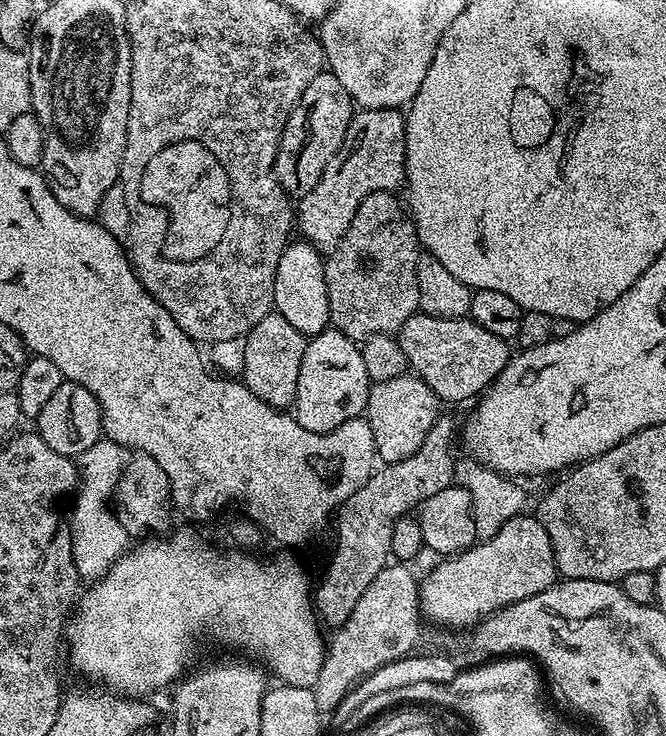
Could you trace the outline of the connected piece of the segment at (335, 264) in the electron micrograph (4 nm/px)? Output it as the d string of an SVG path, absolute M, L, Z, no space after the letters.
M372 192L358 206L350 230L338 242L338 246L324 261L326 290L330 298L330 324L355 342L363 342L369 336L387 336L399 333L406 318L415 316L420 307L416 259L422 255L418 247L416 225L412 223L405 205L396 201L391 192Z

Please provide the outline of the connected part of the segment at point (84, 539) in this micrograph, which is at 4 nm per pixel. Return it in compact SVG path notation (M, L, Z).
M101 438L78 457L78 483L74 489L76 501L70 512L72 557L81 581L95 582L105 576L110 566L129 547L127 530L118 522L114 501L116 487L130 459L129 449L118 442Z

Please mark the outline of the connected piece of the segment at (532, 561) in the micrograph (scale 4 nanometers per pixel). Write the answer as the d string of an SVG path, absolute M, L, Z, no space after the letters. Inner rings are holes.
M528 515L515 516L488 540L441 559L441 564L420 584L421 613L436 624L445 624L448 630L468 630L500 608L542 594L542 590L557 583L550 534L546 534L539 518Z

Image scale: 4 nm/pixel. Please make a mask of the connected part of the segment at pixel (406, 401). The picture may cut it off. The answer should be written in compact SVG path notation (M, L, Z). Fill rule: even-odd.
M405 374L398 378L381 380L373 383L369 390L366 409L368 425L374 430L377 457L384 464L402 462L410 458L422 446L426 434L441 419L442 401L436 397L434 390L415 374Z

